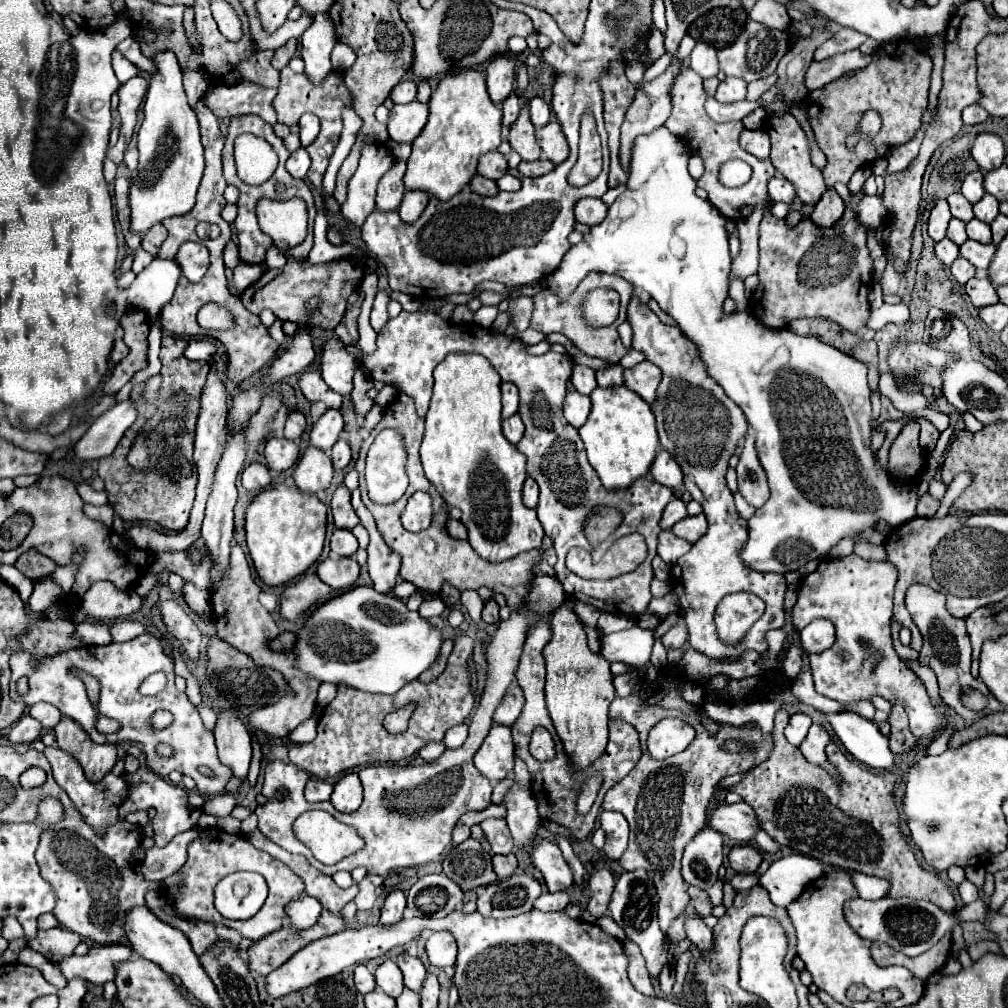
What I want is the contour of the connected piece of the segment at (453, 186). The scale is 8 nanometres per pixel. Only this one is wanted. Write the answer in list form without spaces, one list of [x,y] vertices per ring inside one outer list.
[[[474,68],[446,74],[432,92],[428,108],[428,122],[412,142],[404,184],[408,190],[424,190],[440,200],[448,200],[476,174],[478,156],[500,146],[502,110],[496,108],[486,92],[484,72]]]

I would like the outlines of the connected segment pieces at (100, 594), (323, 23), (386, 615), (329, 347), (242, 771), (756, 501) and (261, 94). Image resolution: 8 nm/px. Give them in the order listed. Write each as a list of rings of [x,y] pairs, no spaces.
[[[96,582],[82,600],[82,610],[100,622],[114,622],[132,616],[142,606],[142,598],[130,590],[120,592],[110,582]]]
[[[317,13],[312,25],[301,36],[301,58],[308,80],[318,86],[332,70],[331,51],[337,41],[334,25],[327,13]]]
[[[358,586],[312,612],[296,634],[294,666],[318,682],[346,684],[372,694],[396,694],[436,660],[440,644],[440,630],[422,620],[418,612],[410,612],[400,598],[380,594],[372,586]]]
[[[340,338],[326,340],[320,354],[320,372],[324,382],[338,394],[350,396],[352,376],[356,372],[356,360],[346,350],[346,344]]]
[[[228,710],[218,716],[214,736],[216,736],[220,762],[232,770],[232,776],[244,780],[248,776],[248,768],[252,760],[248,728],[242,724],[236,712]]]
[[[752,434],[744,436],[742,454],[740,454],[736,472],[738,472],[740,494],[748,500],[748,504],[752,504],[754,508],[760,508],[770,498],[770,490],[768,490],[766,474],[764,474],[764,470],[758,462],[758,456],[756,456]]]
[[[236,82],[232,88],[216,86],[208,90],[206,102],[218,118],[256,114],[268,124],[276,124],[276,112],[272,110],[274,96],[276,88],[268,88],[256,82]]]

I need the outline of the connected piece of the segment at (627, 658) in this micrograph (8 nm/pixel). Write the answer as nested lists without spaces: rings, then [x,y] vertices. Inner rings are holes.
[[[632,626],[628,630],[602,636],[600,654],[612,662],[644,666],[650,660],[654,642],[652,630]]]

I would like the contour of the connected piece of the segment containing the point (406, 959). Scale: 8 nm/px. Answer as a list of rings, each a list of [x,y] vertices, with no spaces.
[[[404,952],[404,954],[398,954],[396,964],[398,964],[398,968],[400,968],[402,974],[404,974],[404,984],[406,984],[410,990],[420,992],[422,982],[424,982],[424,978],[426,978],[426,968],[424,968],[424,964],[420,962],[420,958],[418,958],[418,956],[410,956],[410,954]]]

